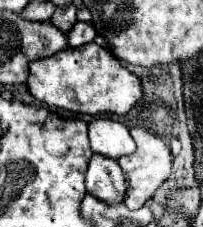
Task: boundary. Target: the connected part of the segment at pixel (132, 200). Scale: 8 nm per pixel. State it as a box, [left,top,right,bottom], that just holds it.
[119,128,173,210]

